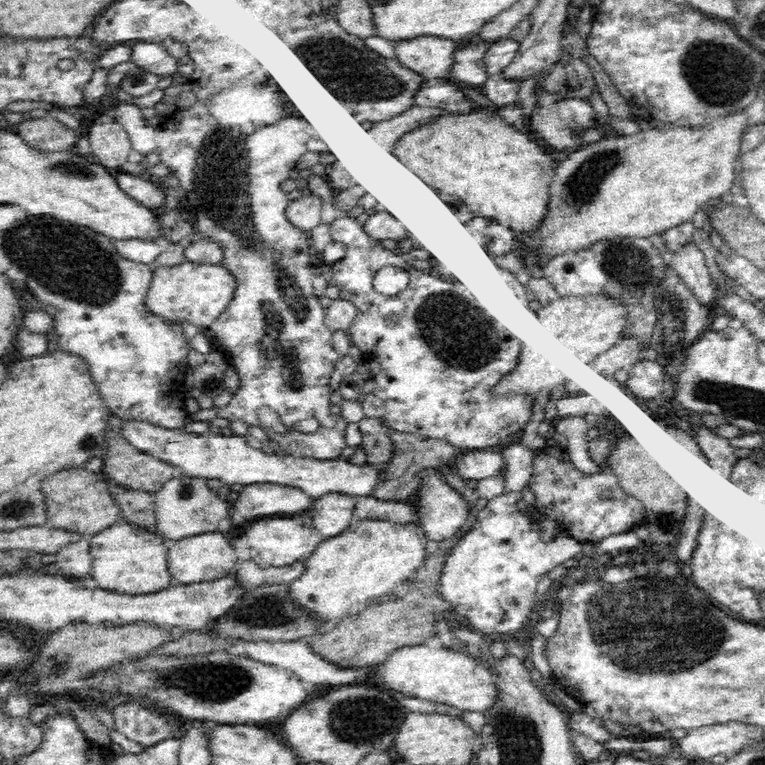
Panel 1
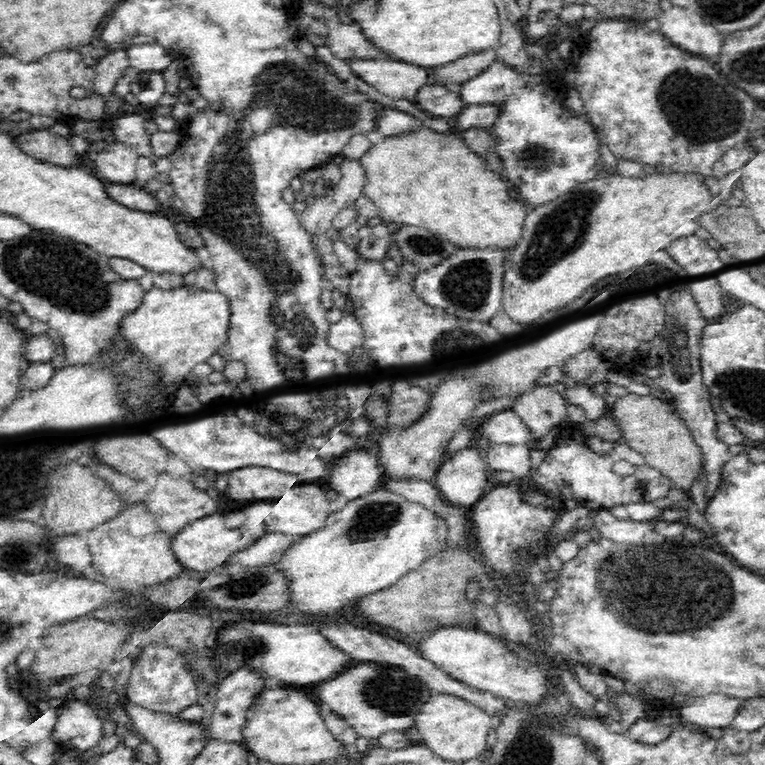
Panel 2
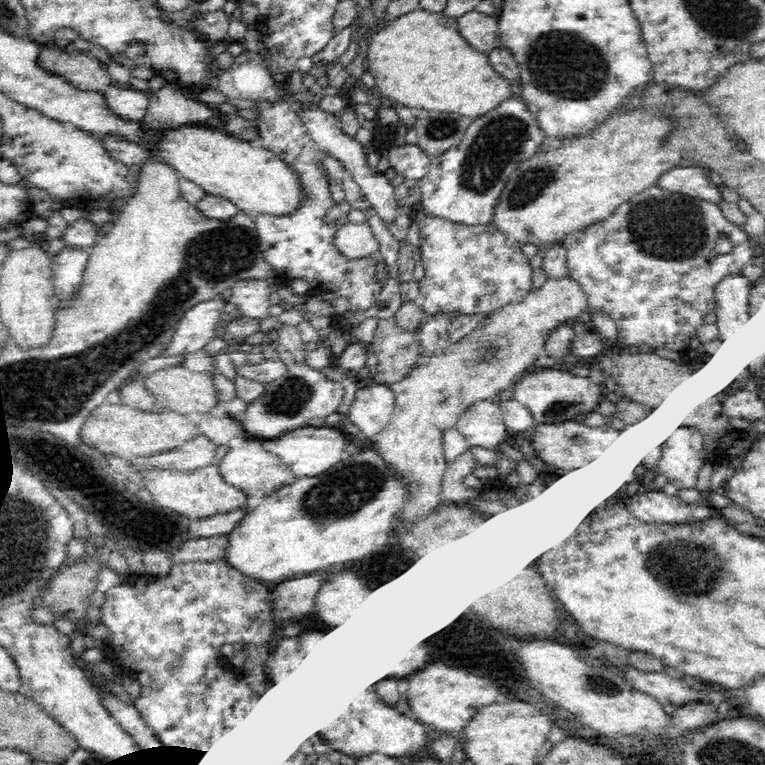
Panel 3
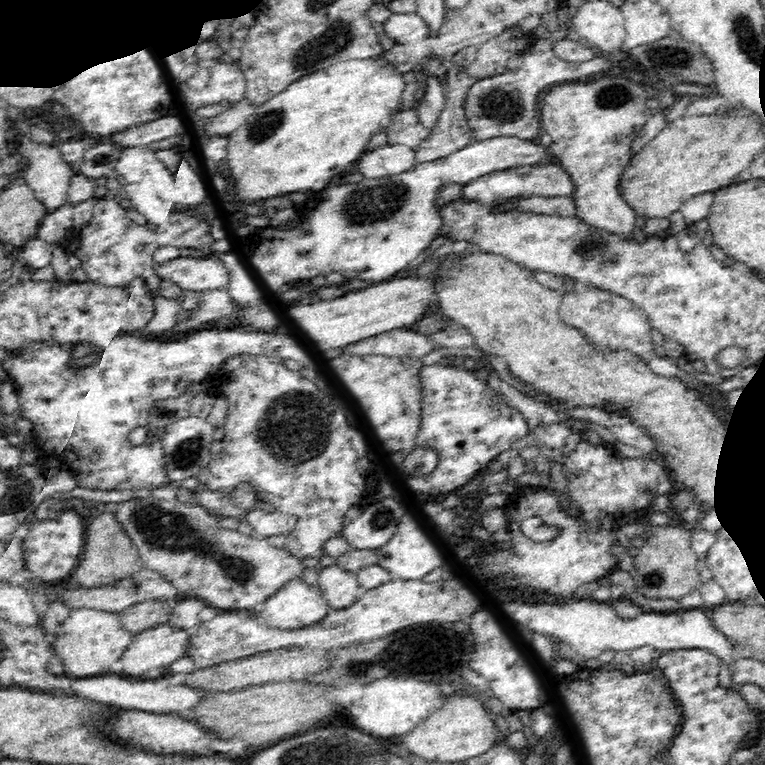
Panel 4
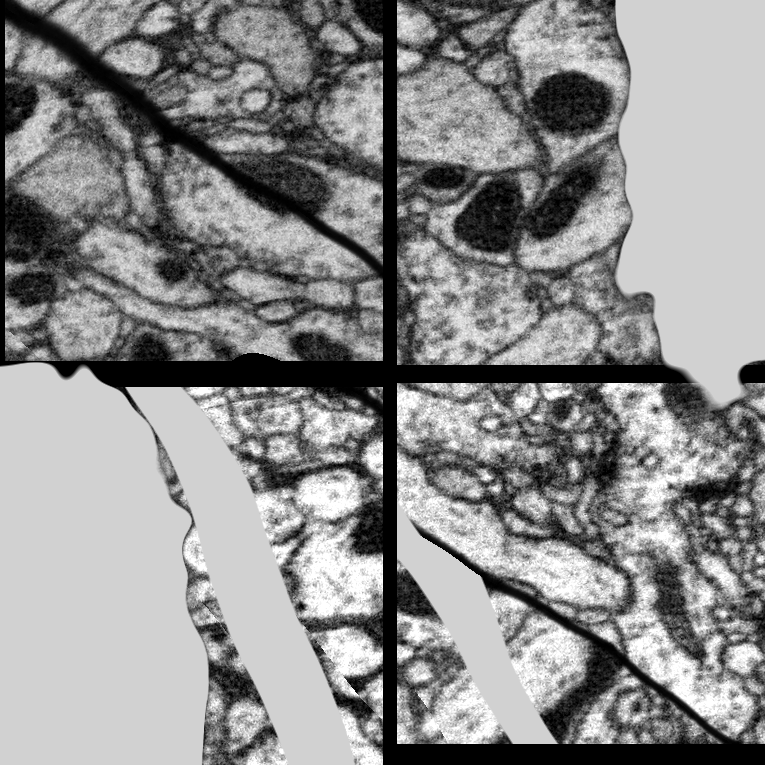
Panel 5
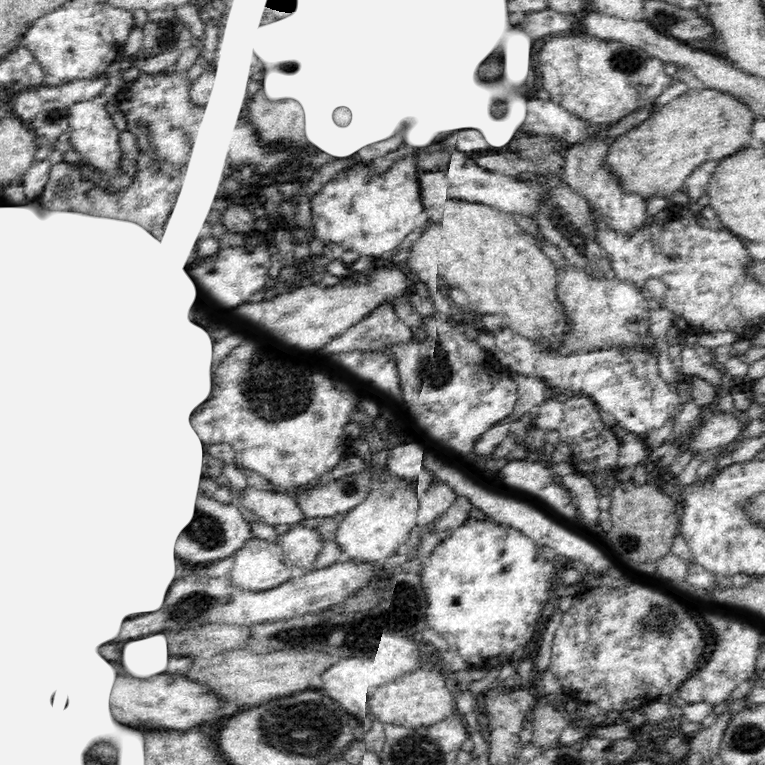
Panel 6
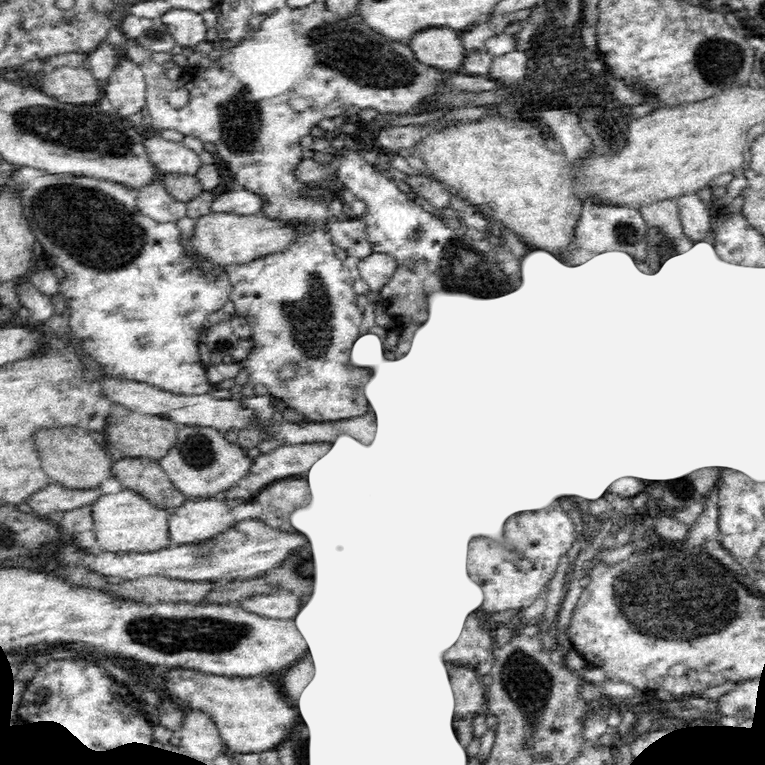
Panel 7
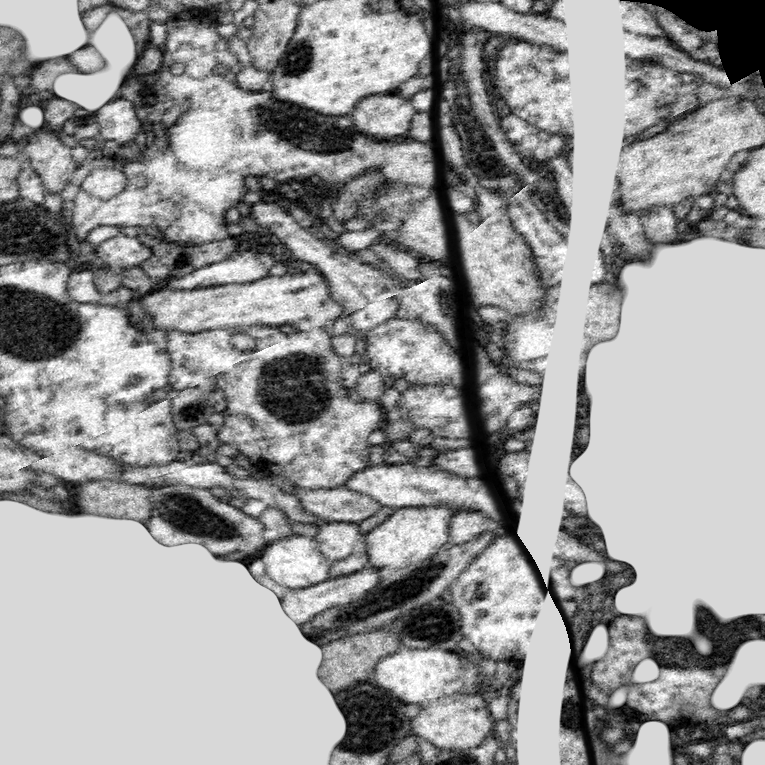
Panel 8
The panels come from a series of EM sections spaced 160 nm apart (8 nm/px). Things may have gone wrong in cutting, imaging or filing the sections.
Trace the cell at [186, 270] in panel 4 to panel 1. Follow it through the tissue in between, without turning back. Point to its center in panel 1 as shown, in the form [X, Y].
[145, 193]

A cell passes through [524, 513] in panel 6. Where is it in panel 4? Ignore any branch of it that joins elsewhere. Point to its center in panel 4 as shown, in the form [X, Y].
[591, 628]

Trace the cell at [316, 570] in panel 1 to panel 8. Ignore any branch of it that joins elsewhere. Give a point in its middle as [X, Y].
[411, 535]

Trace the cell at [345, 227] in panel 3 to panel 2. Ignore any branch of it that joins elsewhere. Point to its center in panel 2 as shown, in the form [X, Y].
[346, 336]

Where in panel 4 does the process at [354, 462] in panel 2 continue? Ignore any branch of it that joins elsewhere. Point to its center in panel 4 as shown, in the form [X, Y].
[341, 589]

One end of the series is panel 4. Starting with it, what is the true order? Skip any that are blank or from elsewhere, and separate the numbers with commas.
4, 6, 8, 7, 1, 2, 5, 3

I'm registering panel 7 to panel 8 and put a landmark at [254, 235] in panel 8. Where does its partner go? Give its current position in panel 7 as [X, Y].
[314, 161]

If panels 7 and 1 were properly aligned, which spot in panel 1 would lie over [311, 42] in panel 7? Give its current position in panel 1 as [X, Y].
[311, 60]

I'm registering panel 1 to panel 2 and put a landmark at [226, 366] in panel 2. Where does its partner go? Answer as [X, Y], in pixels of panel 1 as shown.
[218, 349]

